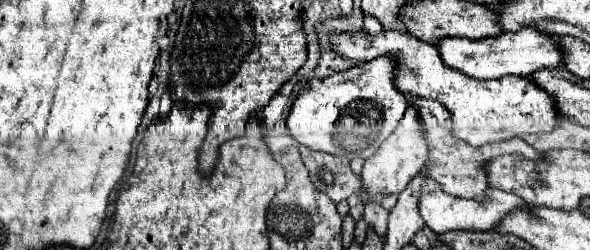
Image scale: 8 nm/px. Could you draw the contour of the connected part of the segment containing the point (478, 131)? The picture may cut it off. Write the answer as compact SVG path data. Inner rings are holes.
M382 31L378 35L354 33L354 35L330 35L336 51L348 59L370 61L382 53L394 53L398 57L396 85L400 91L408 91L416 97L434 99L442 103L452 113L454 135L470 145L486 145L496 141L506 141L522 135L550 133L560 123L556 119L556 101L542 87L522 75L504 75L500 79L472 79L460 71L444 67L442 59L434 55L434 47L426 41L416 39L410 33Z

